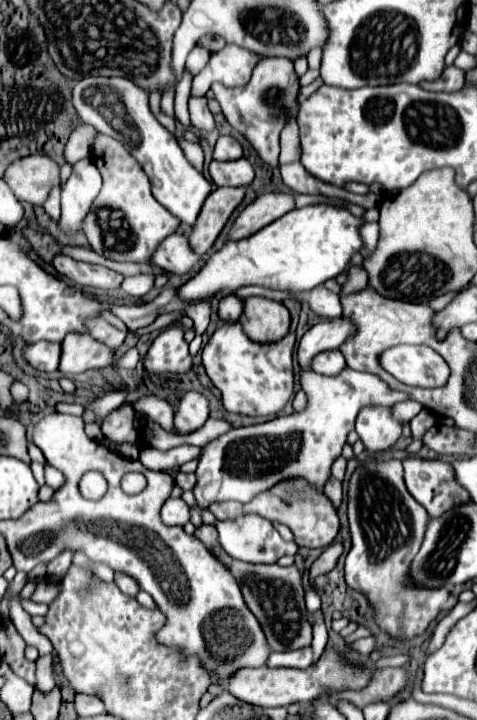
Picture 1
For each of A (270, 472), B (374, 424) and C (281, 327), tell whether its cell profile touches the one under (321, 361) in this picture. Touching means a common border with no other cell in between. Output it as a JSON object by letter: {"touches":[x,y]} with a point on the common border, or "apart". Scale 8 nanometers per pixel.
{"A":{"touches":[327,375]},"B":"apart","C":"apart"}

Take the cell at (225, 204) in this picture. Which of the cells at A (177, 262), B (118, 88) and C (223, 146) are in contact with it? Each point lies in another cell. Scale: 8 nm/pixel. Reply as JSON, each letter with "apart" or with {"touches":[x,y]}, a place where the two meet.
{"A":{"touches":[191,248]},"B":{"touches":[200,209]},"C":"apart"}

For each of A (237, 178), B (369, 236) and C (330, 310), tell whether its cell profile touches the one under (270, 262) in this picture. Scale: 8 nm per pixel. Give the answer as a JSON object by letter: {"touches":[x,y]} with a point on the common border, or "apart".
{"A":"apart","B":{"touches":[360,236]},"C":{"touches":[310,289]}}

